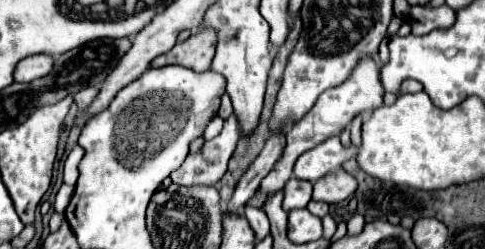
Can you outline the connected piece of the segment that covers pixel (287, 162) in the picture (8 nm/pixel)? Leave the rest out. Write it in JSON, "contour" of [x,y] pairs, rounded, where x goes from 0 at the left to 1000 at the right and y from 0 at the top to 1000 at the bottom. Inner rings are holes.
{"contour":[[[748,233],[740,249],[740,265],[724,289],[720,321],[711,321],[711,337],[687,353],[687,361],[670,361],[670,378],[662,378],[662,394],[654,402],[654,426],[645,426],[645,442],[637,442],[637,458],[629,458],[629,474],[621,474],[621,490],[612,490],[604,514],[596,514],[588,530],[588,594],[579,635],[567,651],[563,683],[542,715],[534,771],[563,779],[571,763],[579,763],[588,747],[588,731],[600,715],[604,699],[604,659],[612,651],[612,635],[641,602],[645,586],[670,570],[682,546],[699,546],[703,522],[744,450],[753,442],[769,442],[777,426],[790,418],[790,345],[781,329],[781,265],[769,233]]]}

